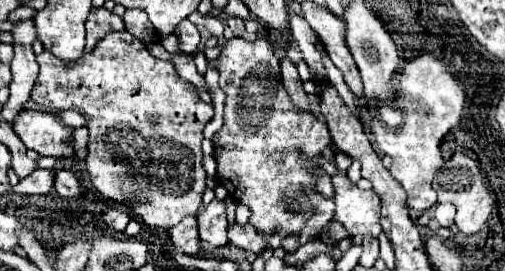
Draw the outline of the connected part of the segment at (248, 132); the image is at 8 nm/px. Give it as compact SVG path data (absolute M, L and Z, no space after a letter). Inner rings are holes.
M234 37L224 45L220 57L208 61L208 65L218 69L220 87L226 93L224 125L212 137L214 159L218 163L216 179L226 187L230 197L250 209L250 223L270 247L280 247L282 239L298 235L314 213L302 187L314 187L310 169L318 167L314 159L332 141L330 133L324 121L316 119L310 111L298 111L290 103L282 87L278 59L264 37L258 37L254 43ZM288 199L296 199L304 211L288 213Z

